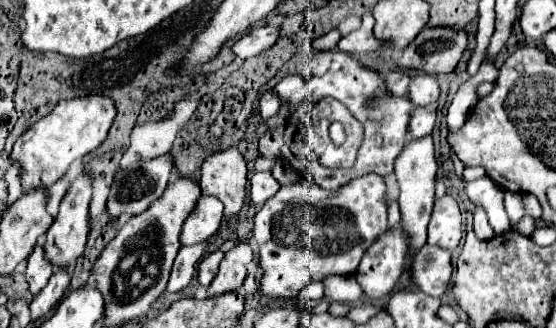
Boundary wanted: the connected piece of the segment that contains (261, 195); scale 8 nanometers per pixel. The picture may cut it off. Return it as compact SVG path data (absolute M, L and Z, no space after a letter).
M254 173L250 179L250 197L254 205L262 205L280 189L280 183L272 177L272 173Z

